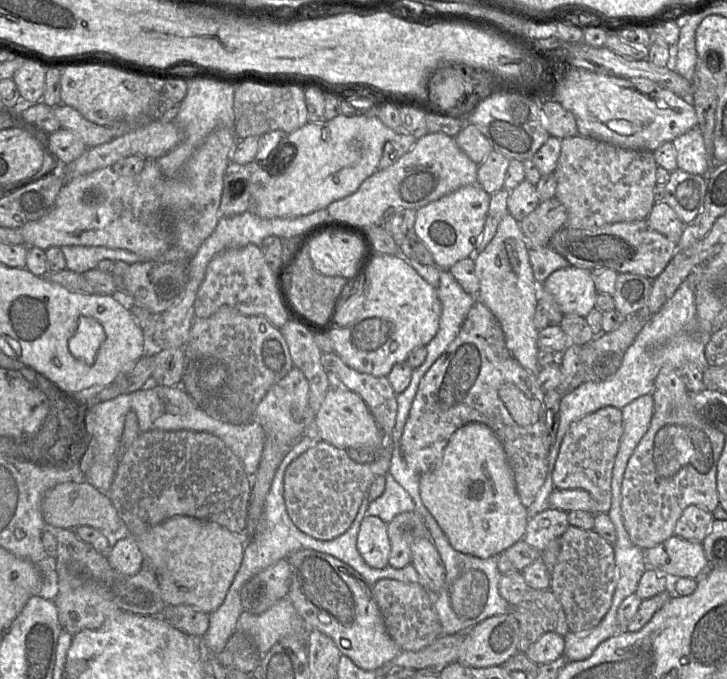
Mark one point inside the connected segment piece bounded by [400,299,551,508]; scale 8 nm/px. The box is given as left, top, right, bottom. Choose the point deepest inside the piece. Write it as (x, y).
(462, 386)

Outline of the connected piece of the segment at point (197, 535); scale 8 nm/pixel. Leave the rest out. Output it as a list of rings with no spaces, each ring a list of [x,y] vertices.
[[[177,515],[157,524],[143,534],[133,536],[144,559],[158,579],[161,597],[166,605],[190,605],[210,614],[223,602],[225,595],[238,571],[246,541],[240,534],[211,521]]]

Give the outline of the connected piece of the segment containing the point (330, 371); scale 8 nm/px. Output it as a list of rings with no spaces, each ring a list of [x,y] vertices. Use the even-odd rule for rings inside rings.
[[[335,352],[323,353],[321,356],[321,364],[328,377],[330,386],[332,388],[346,388],[358,393],[367,404],[384,436],[386,436],[387,439],[390,439],[396,424],[398,394],[394,391],[388,378],[385,376],[377,377],[371,374],[358,372],[345,364]]]

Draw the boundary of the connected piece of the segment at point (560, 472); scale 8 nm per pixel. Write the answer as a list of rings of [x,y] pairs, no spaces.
[[[613,406],[573,420],[560,445],[552,472],[553,486],[557,489],[585,490],[595,502],[595,511],[607,513],[612,498],[612,471],[622,432],[622,410]]]

